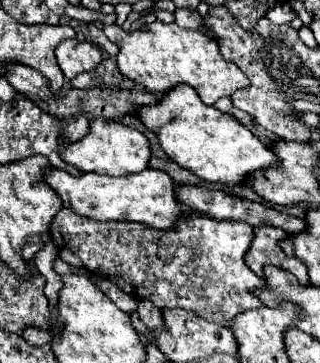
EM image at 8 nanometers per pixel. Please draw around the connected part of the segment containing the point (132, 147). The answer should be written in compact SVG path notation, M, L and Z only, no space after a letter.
M94 119L90 121L88 133L80 141L60 147L60 155L66 163L74 165L78 171L84 171L84 173L92 171L92 173L116 177L116 175L128 175L128 173L138 173L146 169L150 159L150 145L148 145L148 139L132 127L126 127L116 121Z

